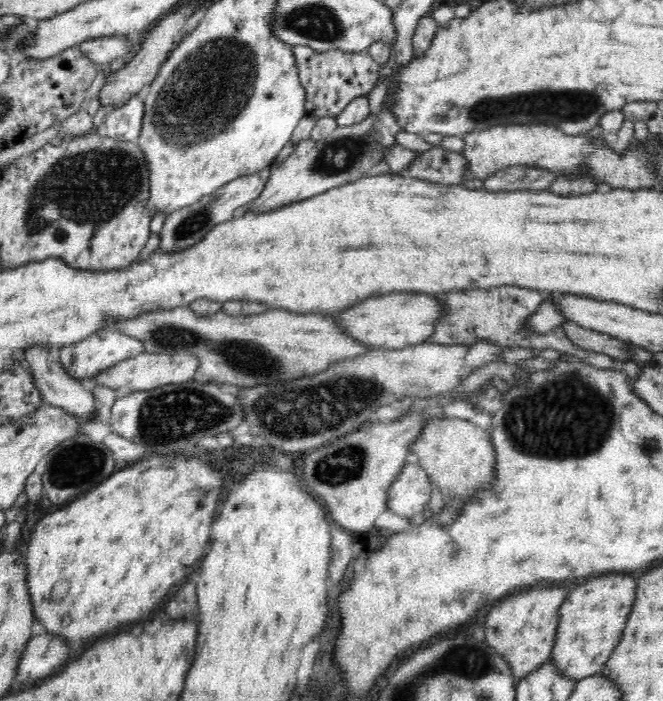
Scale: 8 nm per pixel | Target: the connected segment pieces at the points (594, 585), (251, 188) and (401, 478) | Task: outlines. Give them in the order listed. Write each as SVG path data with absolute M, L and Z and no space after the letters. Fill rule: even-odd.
M600 574L574 592L567 594L559 611L559 626L551 652L551 659L560 675L578 682L601 672L618 646L628 614L636 600L636 580L630 576Z
M269 165L264 170L250 174L250 176L240 176L236 180L231 180L228 184L224 184L224 186L221 186L213 193L202 196L199 202L168 215L159 232L160 241L158 249L165 250L165 252L186 250L192 244L200 242L206 236L206 233L217 224L233 219L238 210L246 207L252 200L256 200L255 198L258 198L270 176L271 170L272 167Z
M405 464L387 490L387 509L398 516L416 518L429 504L432 487L420 465Z

